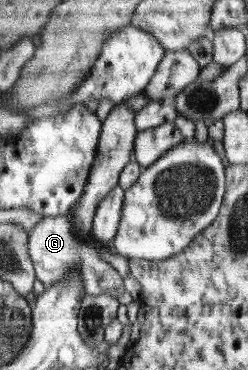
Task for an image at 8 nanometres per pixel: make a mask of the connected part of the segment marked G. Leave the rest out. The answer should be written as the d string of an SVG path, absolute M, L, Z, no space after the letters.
M69 213L43 218L31 231L28 246L29 258L35 270L35 278L42 282L45 289L54 286L59 280L65 278L70 273L70 269L74 268L74 265L80 265L80 269L82 269L81 280L84 280L86 295L108 294L117 299L124 294L123 278L108 262L104 262L100 258L96 244L92 242L92 239L82 241L78 238L77 230L74 229Z

